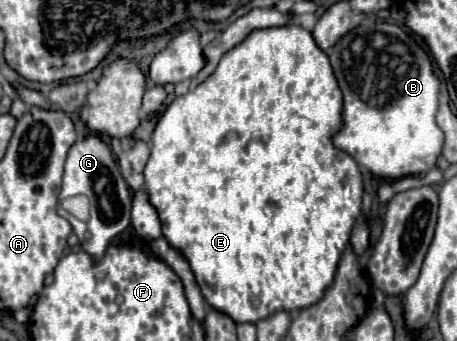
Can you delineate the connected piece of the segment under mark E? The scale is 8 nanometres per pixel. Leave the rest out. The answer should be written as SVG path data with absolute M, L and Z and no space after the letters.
M298 24L280 26L280 28L264 28L254 30L244 42L234 46L224 54L214 74L210 74L202 84L178 96L158 120L152 134L152 154L144 168L146 178L146 194L150 204L156 208L162 222L162 236L168 244L178 250L190 264L196 284L206 300L206 304L226 316L230 316L236 324L258 322L276 312L292 312L314 306L322 300L328 286L334 282L334 274L340 262L340 256L350 240L350 232L356 216L362 208L362 176L356 160L338 150L332 144L332 134L340 130L340 110L342 110L342 94L336 84L332 66L328 56L316 46L312 34Z

